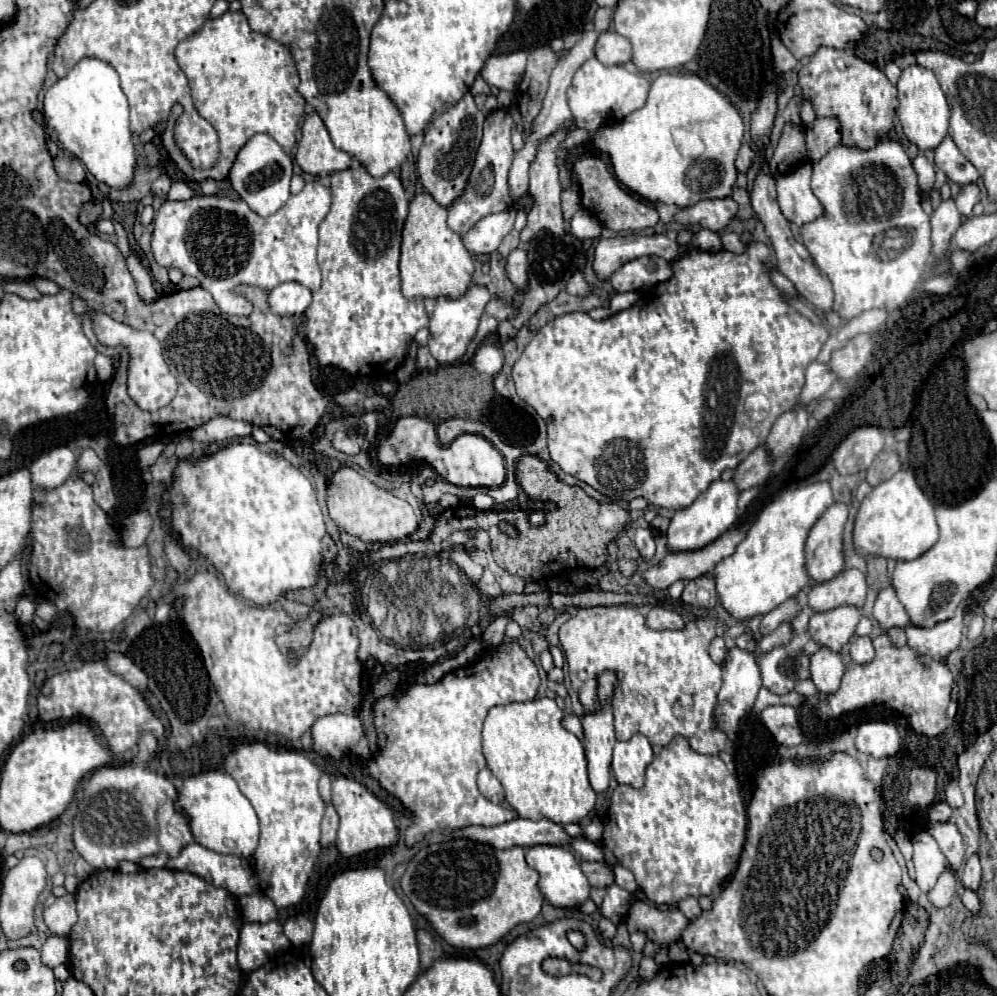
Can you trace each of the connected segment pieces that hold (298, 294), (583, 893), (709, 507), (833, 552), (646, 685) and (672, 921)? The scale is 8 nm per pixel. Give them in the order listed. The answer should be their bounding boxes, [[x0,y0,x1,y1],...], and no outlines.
[[269,282,311,316],[525,846,591,912],[667,480,739,552],[805,504,847,584],[559,606,727,756],[625,902,689,946]]

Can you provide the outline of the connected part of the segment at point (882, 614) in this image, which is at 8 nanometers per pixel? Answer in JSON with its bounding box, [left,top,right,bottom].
[873,586,909,632]

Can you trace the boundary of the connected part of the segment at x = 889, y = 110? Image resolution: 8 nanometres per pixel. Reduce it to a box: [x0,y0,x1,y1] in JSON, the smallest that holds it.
[799,48,897,150]

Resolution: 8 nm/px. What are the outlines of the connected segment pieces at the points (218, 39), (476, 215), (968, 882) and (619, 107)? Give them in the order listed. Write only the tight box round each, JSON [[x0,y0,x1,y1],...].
[[161,10,305,182],[447,110,513,234],[961,854,981,890],[567,58,651,130]]

